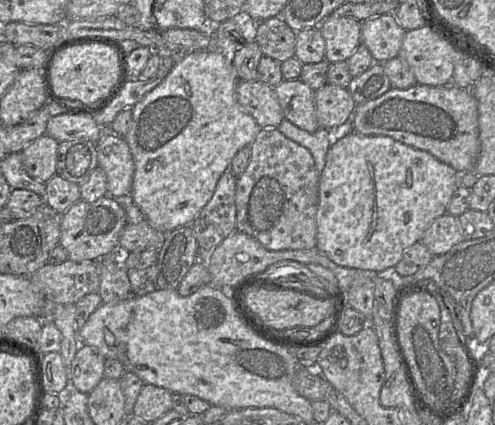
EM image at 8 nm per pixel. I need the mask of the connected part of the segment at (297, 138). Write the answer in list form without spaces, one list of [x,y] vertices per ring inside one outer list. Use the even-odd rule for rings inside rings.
[[[285,118],[277,128],[287,138],[310,151],[320,175],[325,167],[327,152],[333,144],[333,131],[320,127],[316,132],[309,133]]]

